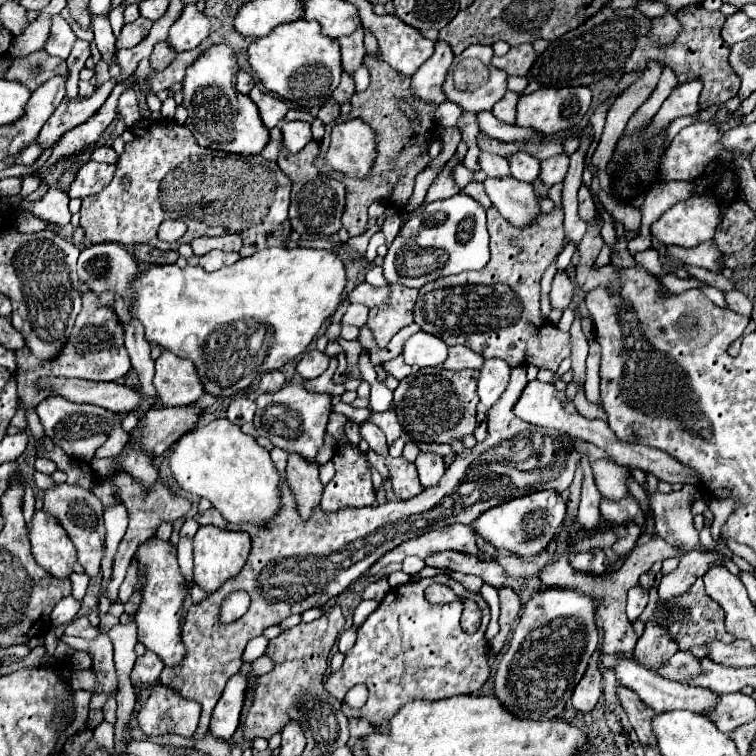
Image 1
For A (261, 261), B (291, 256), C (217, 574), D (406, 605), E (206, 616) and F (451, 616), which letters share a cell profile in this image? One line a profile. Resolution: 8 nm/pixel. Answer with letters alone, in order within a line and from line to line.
A B
C
D F
E

